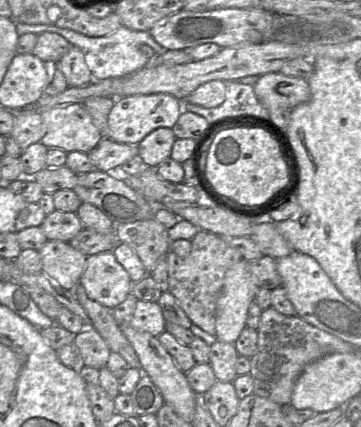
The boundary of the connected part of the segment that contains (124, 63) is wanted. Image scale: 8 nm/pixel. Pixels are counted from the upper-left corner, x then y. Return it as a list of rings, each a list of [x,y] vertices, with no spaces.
[[[16,22],[16,30],[19,36],[25,33],[40,34],[42,32],[52,32],[61,35],[71,45],[83,51],[85,62],[91,71],[94,81],[124,77],[147,66],[151,59],[141,51],[142,45],[150,46],[157,55],[165,52],[165,49],[154,40],[149,31],[136,31],[123,25],[113,33],[102,37],[89,37],[71,29],[59,28],[47,24],[29,25]]]

